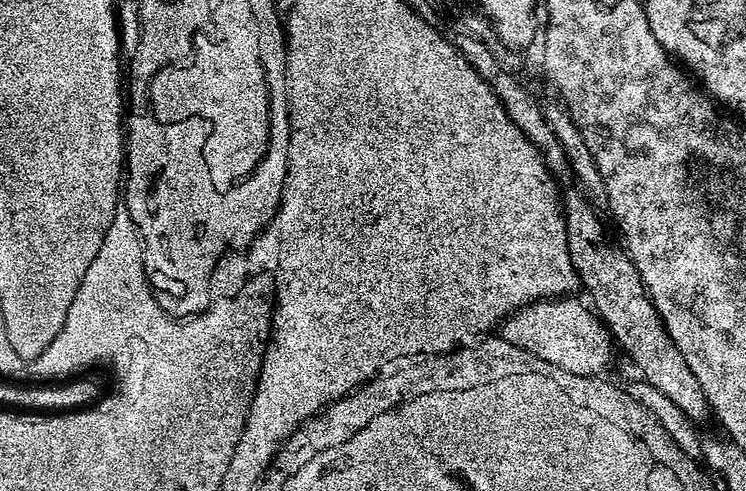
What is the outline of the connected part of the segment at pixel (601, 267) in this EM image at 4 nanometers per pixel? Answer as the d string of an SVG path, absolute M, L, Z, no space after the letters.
M583 191L563 197L564 221L568 231L568 249L583 287L596 299L595 311L612 333L613 341L628 351L628 356L640 367L640 372L688 420L704 420L710 416L710 405L698 378L690 370L683 351L666 330L652 297L648 295L640 272L627 251L615 248L608 241L608 232L592 209Z

